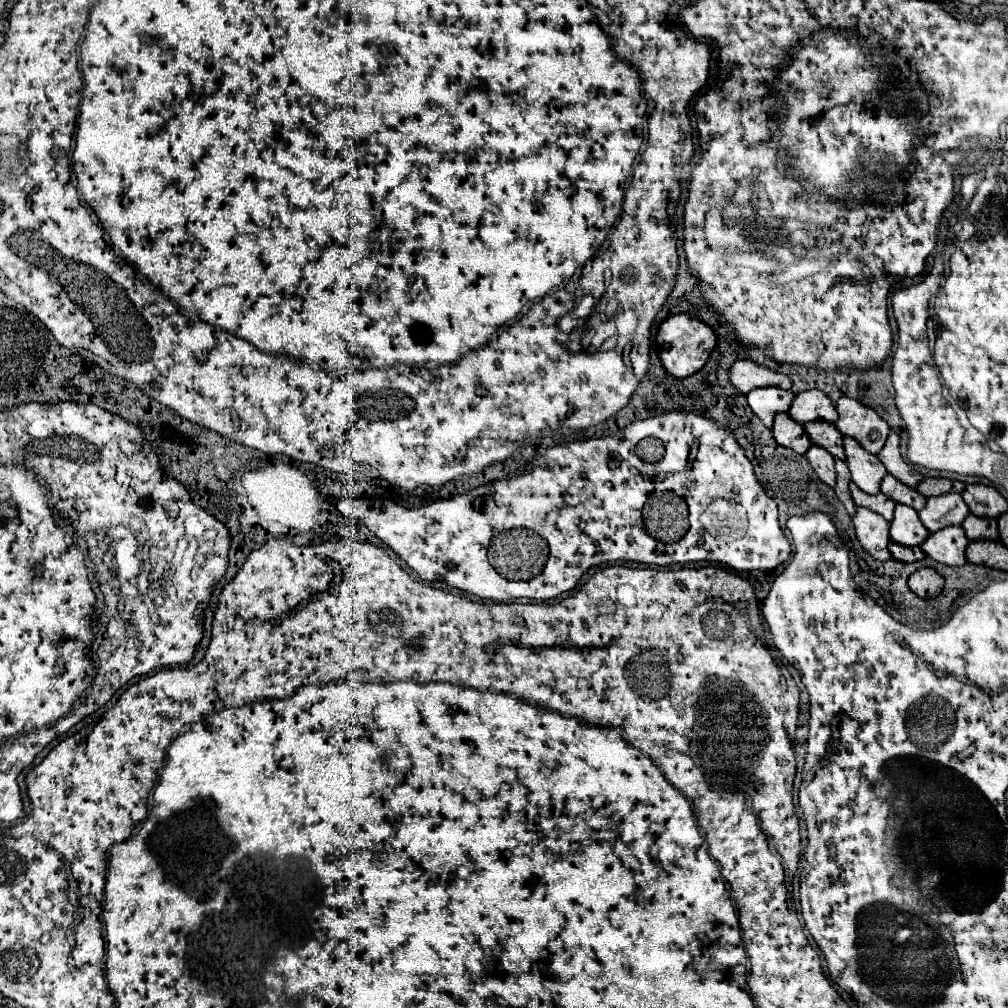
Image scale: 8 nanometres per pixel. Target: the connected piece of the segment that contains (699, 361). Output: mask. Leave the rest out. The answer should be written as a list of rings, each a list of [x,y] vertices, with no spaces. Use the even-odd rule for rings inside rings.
[[[687,314],[669,316],[667,320],[663,320],[663,324],[659,326],[659,332],[657,332],[659,360],[661,360],[663,368],[675,378],[687,378],[687,376],[695,374],[699,368],[703,368],[705,362],[709,360],[709,354],[715,348],[715,344],[717,344],[715,332],[701,320],[689,318]]]

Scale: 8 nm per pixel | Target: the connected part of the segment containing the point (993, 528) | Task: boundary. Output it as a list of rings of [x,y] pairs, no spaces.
[[[969,514],[961,528],[965,530],[965,536],[969,540],[999,540],[999,532],[997,532],[997,520],[995,518],[981,518],[981,516],[973,516]]]

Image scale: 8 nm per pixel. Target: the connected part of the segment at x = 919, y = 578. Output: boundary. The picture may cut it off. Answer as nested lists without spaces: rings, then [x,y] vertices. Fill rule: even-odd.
[[[921,568],[909,576],[909,588],[919,598],[937,598],[943,590],[943,584],[943,576],[939,576],[939,572],[933,568]]]

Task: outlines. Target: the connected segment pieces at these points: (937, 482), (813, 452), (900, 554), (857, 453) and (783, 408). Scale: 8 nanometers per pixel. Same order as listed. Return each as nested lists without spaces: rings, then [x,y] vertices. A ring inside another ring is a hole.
[[[925,478],[915,486],[917,492],[921,492],[925,498],[947,494],[953,490],[953,482],[947,478]]]
[[[815,444],[807,450],[805,456],[807,456],[809,464],[813,466],[815,474],[817,474],[823,482],[827,482],[827,484],[833,488],[833,486],[835,486],[835,466],[833,466],[833,456],[831,456],[827,450],[823,450],[823,448],[815,446]]]
[[[891,542],[891,544],[889,544],[889,552],[891,552],[891,556],[893,556],[895,560],[899,560],[899,562],[917,562],[917,560],[925,558],[925,554],[923,554],[923,550],[921,550],[919,546],[907,548],[907,546],[901,546],[901,544]]]
[[[845,438],[845,456],[847,466],[851,472],[851,480],[867,494],[877,494],[881,478],[887,474],[883,464],[879,464],[879,458],[875,454],[869,454],[857,440]]]
[[[759,388],[747,394],[747,402],[753,410],[753,414],[767,426],[773,426],[773,418],[777,412],[787,412],[791,406],[791,400],[795,394],[791,390],[779,390],[779,388]]]

